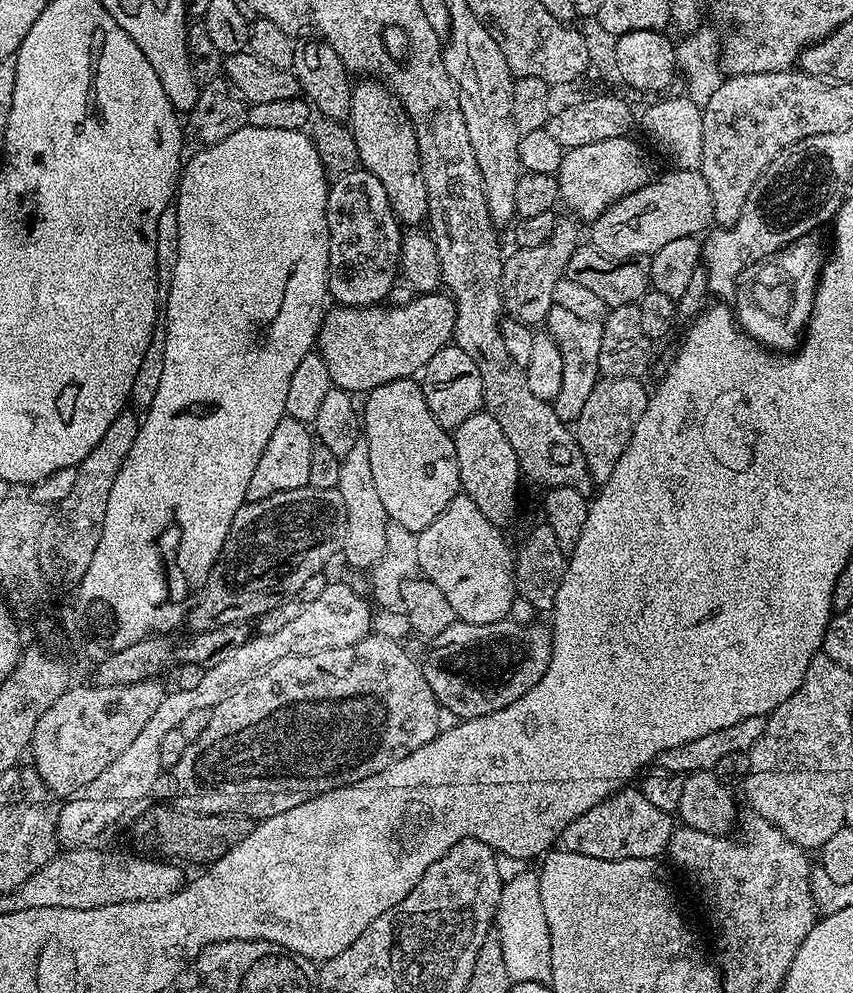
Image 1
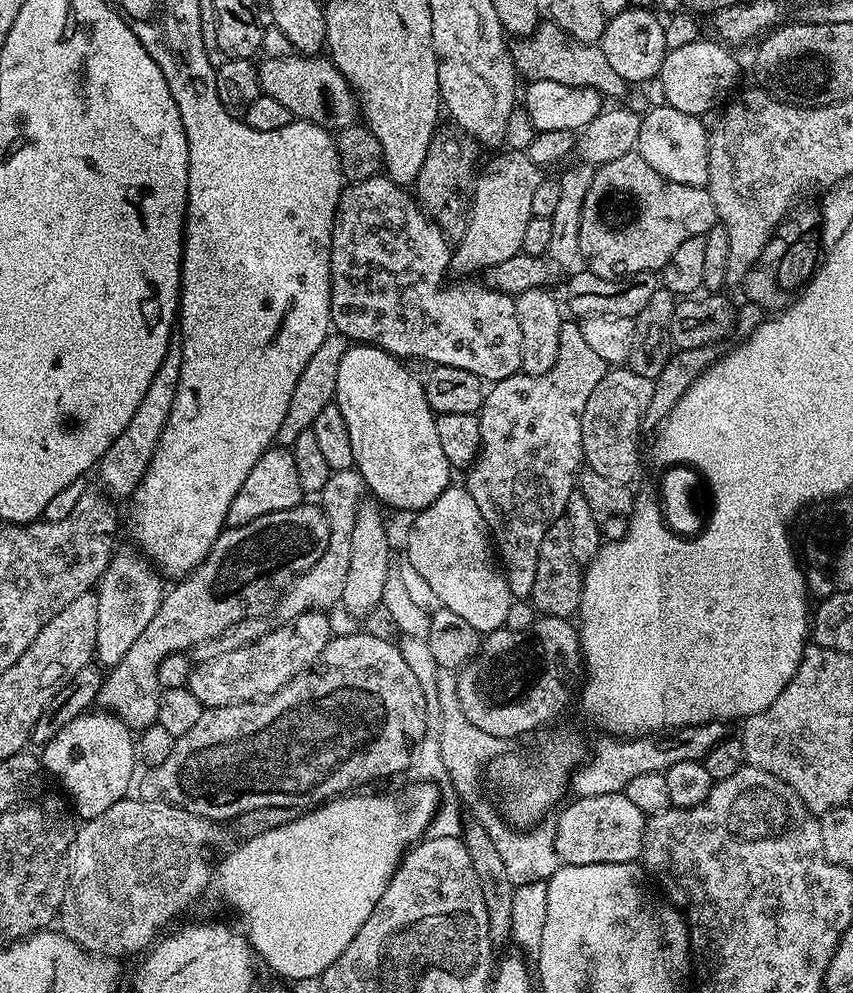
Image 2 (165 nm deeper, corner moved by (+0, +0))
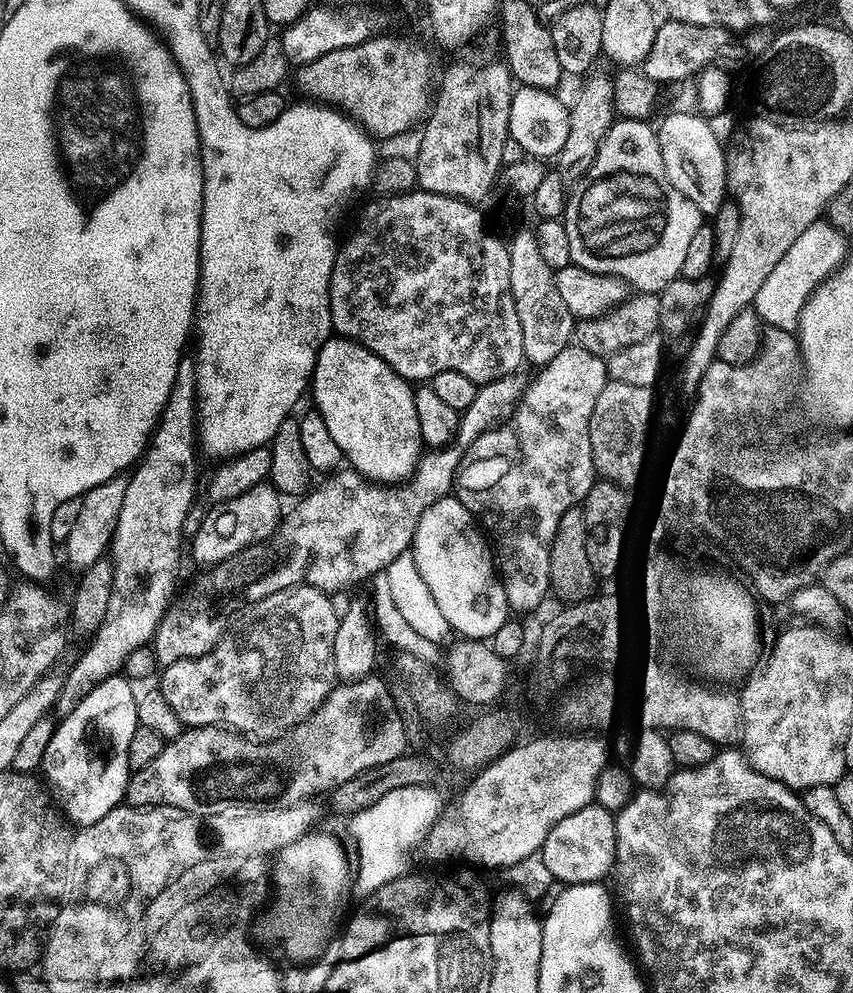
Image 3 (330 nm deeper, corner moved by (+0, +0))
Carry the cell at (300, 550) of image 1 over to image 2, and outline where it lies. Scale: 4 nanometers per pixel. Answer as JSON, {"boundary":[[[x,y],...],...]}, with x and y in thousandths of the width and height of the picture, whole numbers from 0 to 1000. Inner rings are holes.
{"boundary":[[[353,506],[340,514],[326,514],[321,518],[307,518],[307,522],[298,522],[298,526],[288,526],[278,532],[264,531],[251,546],[251,550],[242,558],[242,562],[226,576],[210,585],[208,592],[198,591],[192,597],[192,604],[185,610],[185,618],[176,622],[171,634],[162,638],[157,651],[143,659],[136,669],[130,670],[131,677],[121,682],[117,690],[115,709],[118,714],[137,721],[143,728],[155,735],[168,735],[184,728],[190,692],[186,687],[186,669],[202,658],[219,658],[220,653],[230,653],[233,649],[252,646],[261,641],[266,632],[275,630],[280,624],[291,619],[300,620],[309,611],[322,609],[328,597],[335,595],[347,583],[383,554],[389,541],[385,529],[385,519],[374,507]]]}

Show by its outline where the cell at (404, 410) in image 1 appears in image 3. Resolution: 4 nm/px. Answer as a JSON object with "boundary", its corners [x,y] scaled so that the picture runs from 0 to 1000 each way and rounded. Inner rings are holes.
{"boundary":[[[387,340],[375,349],[363,384],[369,414],[382,425],[404,464],[431,483],[460,489],[488,474],[495,458],[484,388],[415,342]]]}

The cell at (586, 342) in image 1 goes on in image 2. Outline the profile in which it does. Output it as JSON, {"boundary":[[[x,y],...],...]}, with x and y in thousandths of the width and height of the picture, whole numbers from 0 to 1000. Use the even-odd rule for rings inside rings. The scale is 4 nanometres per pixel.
{"boundary":[[[662,321],[658,325],[657,335],[654,336],[654,361],[649,365],[649,369],[645,369],[645,373],[640,373],[640,377],[634,379],[606,377],[592,383],[583,383],[571,392],[567,407],[563,410],[560,416],[563,420],[563,457],[558,460],[558,466],[547,472],[546,479],[549,479],[549,484],[546,484],[546,490],[551,502],[556,502],[556,506],[560,506],[560,514],[567,523],[567,531],[574,537],[580,559],[589,569],[589,575],[592,584],[596,585],[598,598],[604,603],[619,604],[623,601],[626,594],[626,577],[631,574],[631,550],[635,550],[635,541],[639,540],[640,534],[645,534],[645,530],[649,525],[660,521],[664,506],[676,490],[685,462],[685,454],[682,453],[682,413],[687,413],[687,404],[692,402],[692,397],[696,397],[696,389],[701,389],[701,385],[706,385],[709,374],[708,363],[687,344],[679,325],[674,321],[672,323]]]}

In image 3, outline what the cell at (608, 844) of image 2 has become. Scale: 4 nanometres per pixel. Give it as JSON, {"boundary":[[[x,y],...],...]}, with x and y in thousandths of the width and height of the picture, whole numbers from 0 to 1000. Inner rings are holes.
{"boundary":[[[698,808],[682,812],[642,837],[632,860],[649,887],[658,891],[705,889],[722,869],[722,823]]]}

